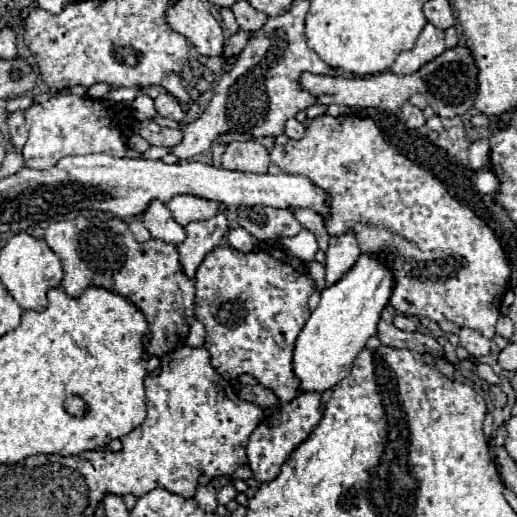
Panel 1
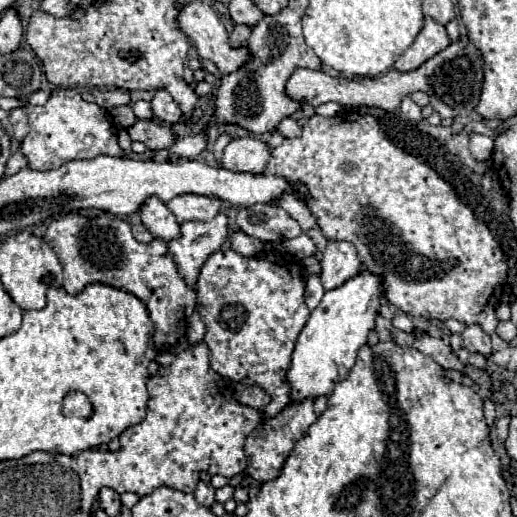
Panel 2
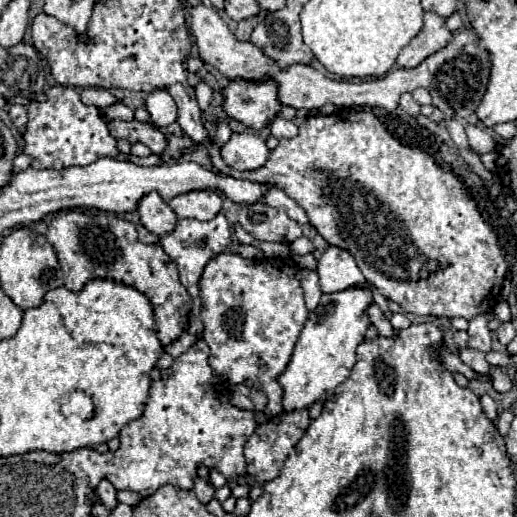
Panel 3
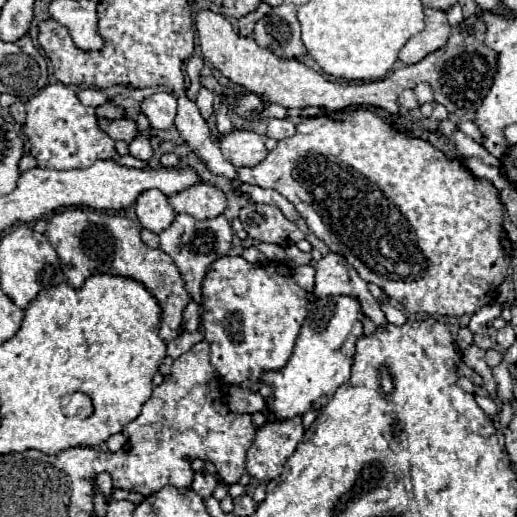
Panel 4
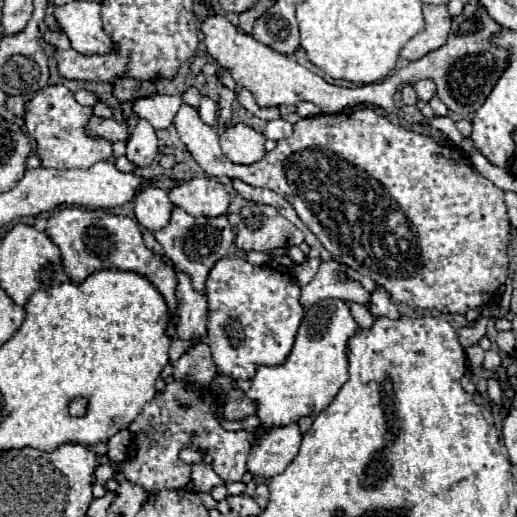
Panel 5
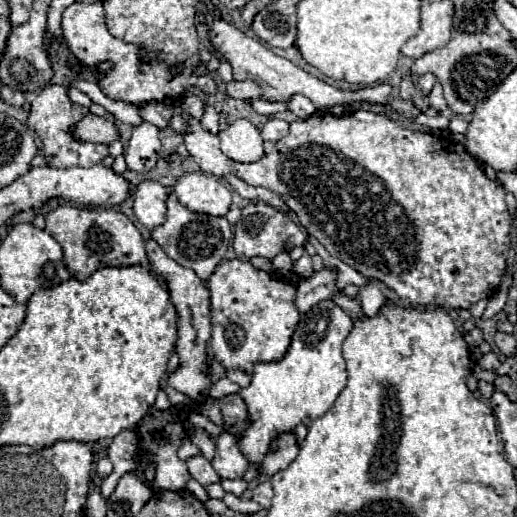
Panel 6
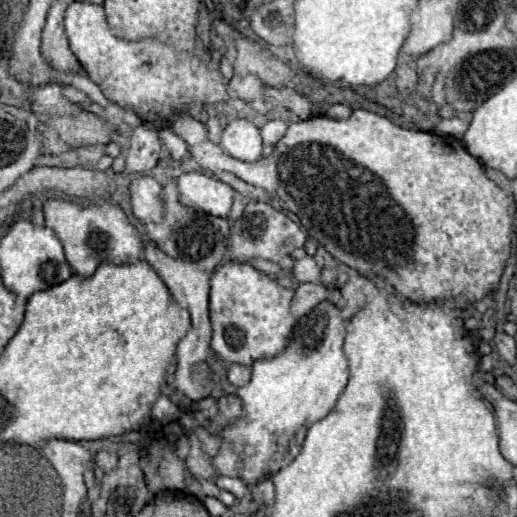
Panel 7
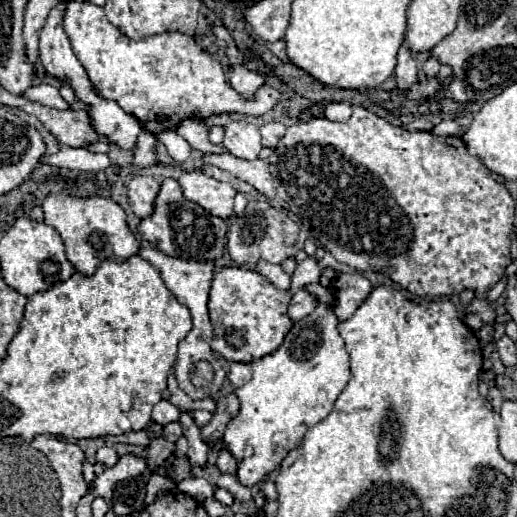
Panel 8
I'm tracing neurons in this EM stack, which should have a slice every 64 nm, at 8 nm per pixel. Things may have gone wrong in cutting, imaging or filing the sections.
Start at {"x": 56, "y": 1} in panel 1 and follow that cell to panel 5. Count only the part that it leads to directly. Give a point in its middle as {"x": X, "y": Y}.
{"x": 81, "y": 20}

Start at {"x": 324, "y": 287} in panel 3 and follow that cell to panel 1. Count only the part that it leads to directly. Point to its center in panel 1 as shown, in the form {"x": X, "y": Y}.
{"x": 343, "y": 253}

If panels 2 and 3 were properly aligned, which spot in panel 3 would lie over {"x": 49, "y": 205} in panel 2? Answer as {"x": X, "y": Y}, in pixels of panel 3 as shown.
{"x": 49, "y": 205}

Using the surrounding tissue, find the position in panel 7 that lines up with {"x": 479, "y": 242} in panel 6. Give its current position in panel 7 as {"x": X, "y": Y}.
{"x": 479, "y": 242}

